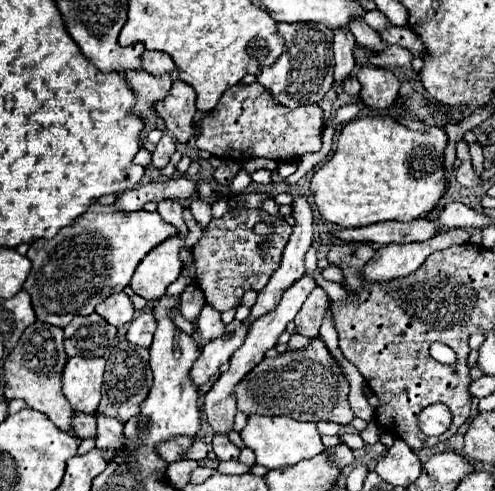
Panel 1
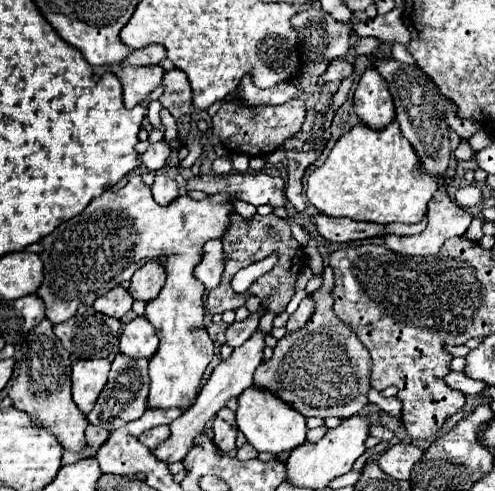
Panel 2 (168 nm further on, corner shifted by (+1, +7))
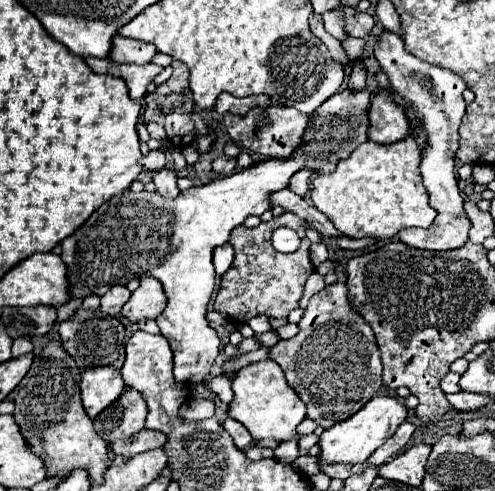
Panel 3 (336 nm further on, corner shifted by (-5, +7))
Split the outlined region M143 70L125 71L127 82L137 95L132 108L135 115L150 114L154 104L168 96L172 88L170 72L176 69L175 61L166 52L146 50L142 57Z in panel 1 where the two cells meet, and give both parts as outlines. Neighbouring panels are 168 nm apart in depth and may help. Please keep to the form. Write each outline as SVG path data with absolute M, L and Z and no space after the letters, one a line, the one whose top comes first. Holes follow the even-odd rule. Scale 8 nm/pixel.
M146 50L142 57L144 72L160 78L164 74L170 74L176 69L175 61L166 52Z
M129 70L124 72L124 76L137 95L136 103L132 108L132 113L135 115L150 114L154 111L154 104L168 96L172 88L172 79L169 74L156 78L144 70Z

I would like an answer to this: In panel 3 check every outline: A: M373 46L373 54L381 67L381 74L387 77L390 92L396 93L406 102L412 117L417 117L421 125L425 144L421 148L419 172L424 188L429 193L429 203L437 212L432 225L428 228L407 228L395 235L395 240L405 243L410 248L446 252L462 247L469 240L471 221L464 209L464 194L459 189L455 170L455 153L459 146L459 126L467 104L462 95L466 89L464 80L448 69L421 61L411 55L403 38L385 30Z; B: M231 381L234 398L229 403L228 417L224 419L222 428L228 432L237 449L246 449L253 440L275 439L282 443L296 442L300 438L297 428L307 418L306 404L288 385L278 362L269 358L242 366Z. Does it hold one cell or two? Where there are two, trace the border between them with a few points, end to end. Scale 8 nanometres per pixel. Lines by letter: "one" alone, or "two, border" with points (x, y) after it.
A: one
B: two, border (228, 416), (235, 418), (253, 439)

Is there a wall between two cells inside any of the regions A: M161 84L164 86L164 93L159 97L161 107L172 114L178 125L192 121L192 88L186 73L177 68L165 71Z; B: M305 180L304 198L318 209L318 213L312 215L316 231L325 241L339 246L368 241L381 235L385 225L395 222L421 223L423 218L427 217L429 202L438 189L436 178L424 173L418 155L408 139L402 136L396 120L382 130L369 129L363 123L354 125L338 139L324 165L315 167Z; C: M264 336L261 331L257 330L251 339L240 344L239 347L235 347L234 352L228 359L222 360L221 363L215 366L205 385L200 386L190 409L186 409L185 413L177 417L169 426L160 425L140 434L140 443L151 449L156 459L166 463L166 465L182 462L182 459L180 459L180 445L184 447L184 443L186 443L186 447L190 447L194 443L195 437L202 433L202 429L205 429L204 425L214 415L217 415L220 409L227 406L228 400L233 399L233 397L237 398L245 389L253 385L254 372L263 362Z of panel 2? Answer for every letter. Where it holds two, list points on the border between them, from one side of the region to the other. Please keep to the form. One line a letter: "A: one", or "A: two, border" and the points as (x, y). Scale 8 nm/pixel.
A: one
B: two, border (318, 212), (351, 218), (384, 226)
C: two, border (169, 426), (169, 437), (151, 449)

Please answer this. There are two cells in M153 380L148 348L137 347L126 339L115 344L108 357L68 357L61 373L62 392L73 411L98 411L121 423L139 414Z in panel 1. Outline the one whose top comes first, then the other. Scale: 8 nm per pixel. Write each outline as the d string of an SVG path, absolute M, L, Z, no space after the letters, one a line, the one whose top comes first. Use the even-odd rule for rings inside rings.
M121 340L114 345L114 349L106 357L106 369L102 386L101 400L97 411L102 415L124 423L137 416L141 404L145 401L153 383L153 371L150 368L150 354L148 348L137 347L129 340Z
M68 357L61 373L62 392L73 411L94 414L101 400L106 357Z

